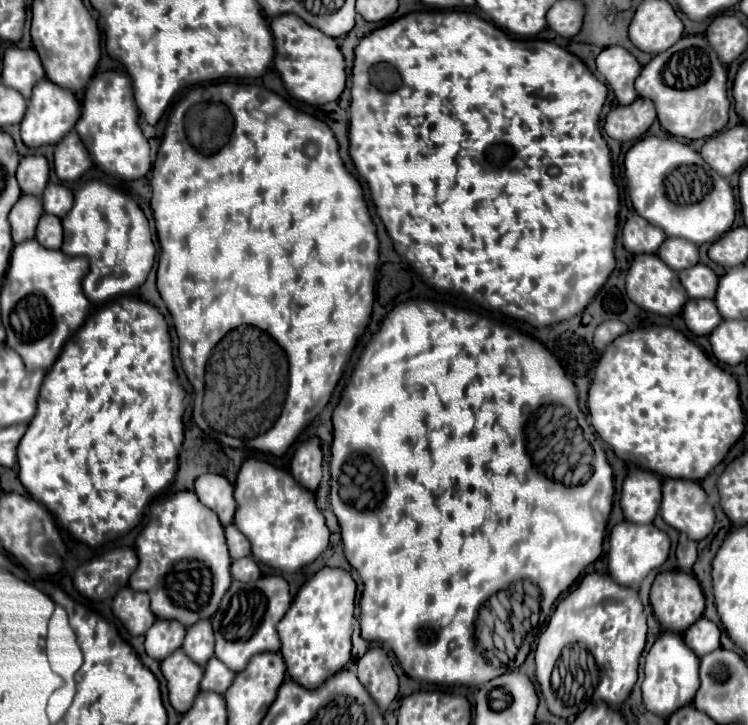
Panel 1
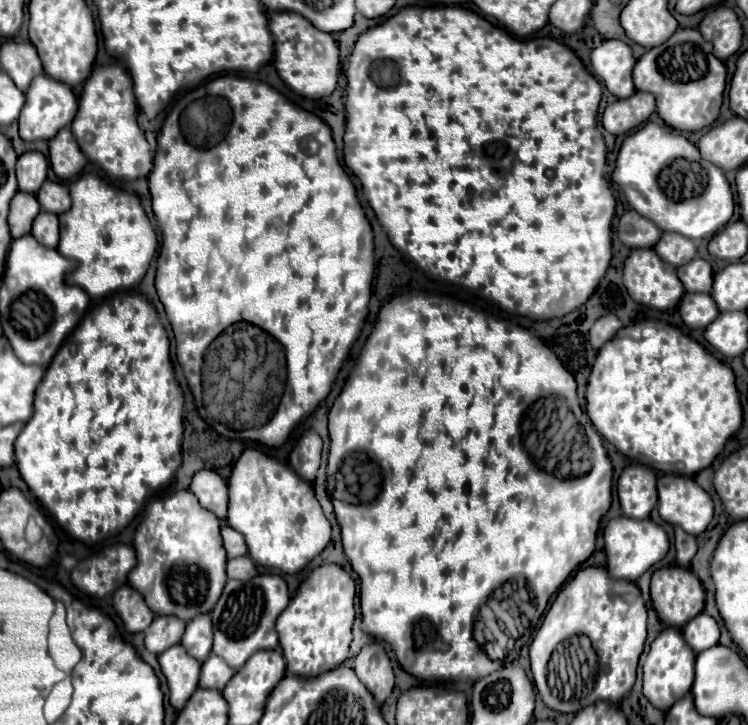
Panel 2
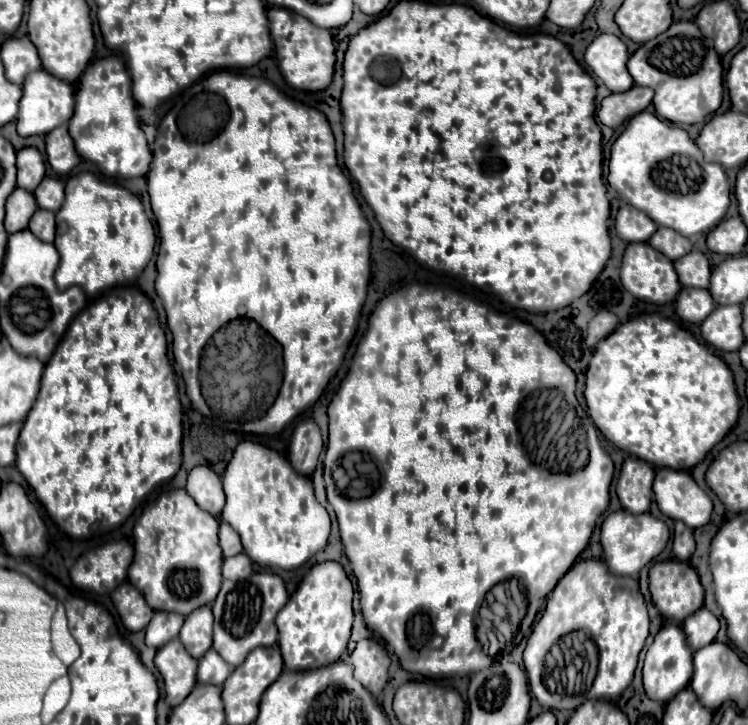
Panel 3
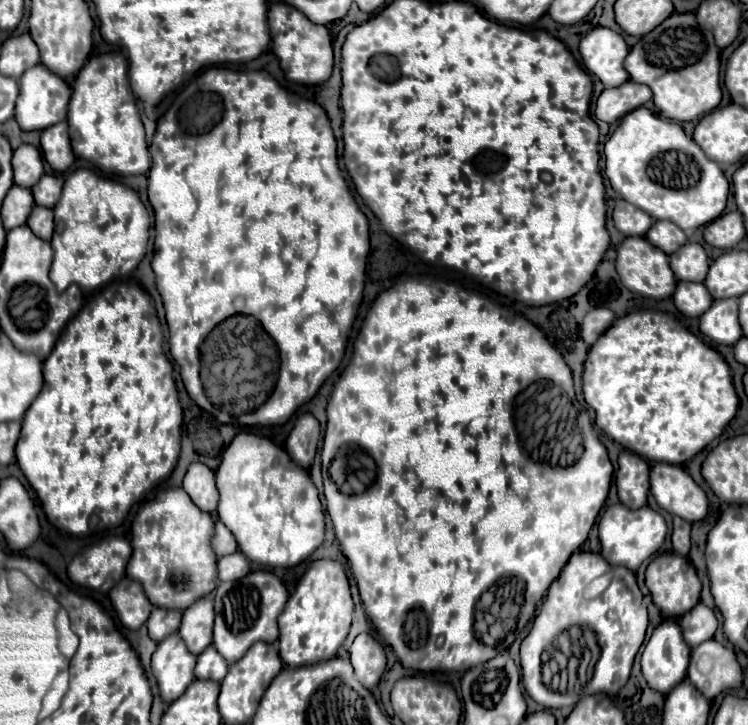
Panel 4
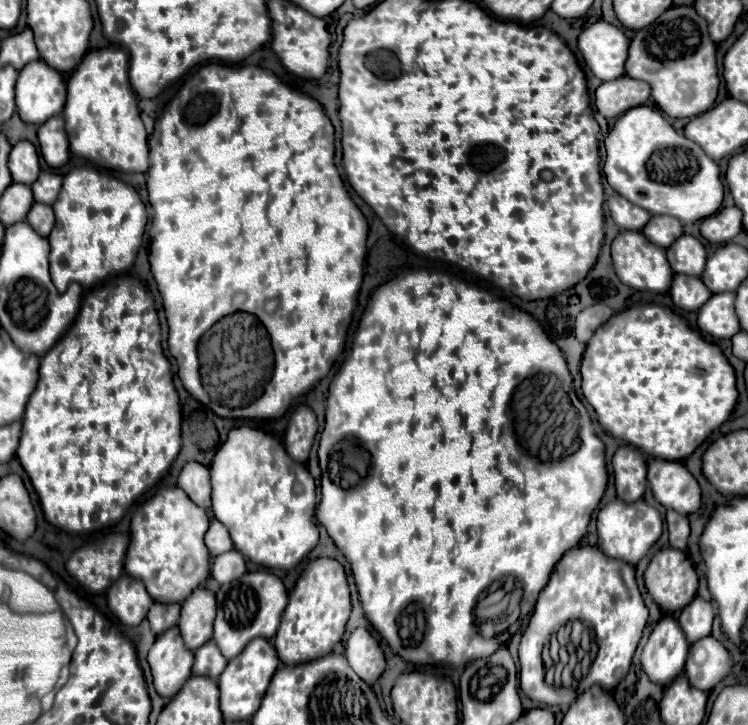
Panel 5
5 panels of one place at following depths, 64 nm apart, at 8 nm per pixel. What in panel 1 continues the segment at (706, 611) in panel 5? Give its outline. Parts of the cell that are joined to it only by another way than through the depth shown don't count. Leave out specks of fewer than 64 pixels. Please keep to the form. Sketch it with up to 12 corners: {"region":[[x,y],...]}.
{"region":[[700,618],[684,642],[698,656],[720,648],[720,630]]}

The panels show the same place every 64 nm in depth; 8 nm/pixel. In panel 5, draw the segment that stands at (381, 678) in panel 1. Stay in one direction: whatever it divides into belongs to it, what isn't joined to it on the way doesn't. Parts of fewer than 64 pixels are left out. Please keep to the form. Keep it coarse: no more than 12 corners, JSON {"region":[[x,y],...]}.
{"region":[[366,628],[346,644],[352,670],[374,684],[386,668],[384,652]]}

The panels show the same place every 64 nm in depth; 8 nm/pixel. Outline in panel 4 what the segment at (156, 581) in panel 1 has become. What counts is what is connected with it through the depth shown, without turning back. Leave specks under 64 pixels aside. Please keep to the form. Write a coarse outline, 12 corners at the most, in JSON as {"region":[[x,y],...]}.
{"region":[[182,488],[132,522],[130,580],[158,608],[216,590],[214,520]]}

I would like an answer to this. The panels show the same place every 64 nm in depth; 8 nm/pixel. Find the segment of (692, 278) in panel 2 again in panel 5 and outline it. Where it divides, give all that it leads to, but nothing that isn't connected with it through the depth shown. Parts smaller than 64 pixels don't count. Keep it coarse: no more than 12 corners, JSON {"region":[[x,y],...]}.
{"region":[[684,234],[666,250],[676,274],[702,276],[706,248]]}

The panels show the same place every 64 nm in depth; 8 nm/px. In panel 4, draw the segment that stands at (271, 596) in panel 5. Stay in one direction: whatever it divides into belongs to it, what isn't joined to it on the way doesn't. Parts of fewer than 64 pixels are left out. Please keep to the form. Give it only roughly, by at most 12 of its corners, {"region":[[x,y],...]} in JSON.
{"region":[[272,572],[220,582],[214,646],[234,664],[278,638],[288,592]]}

